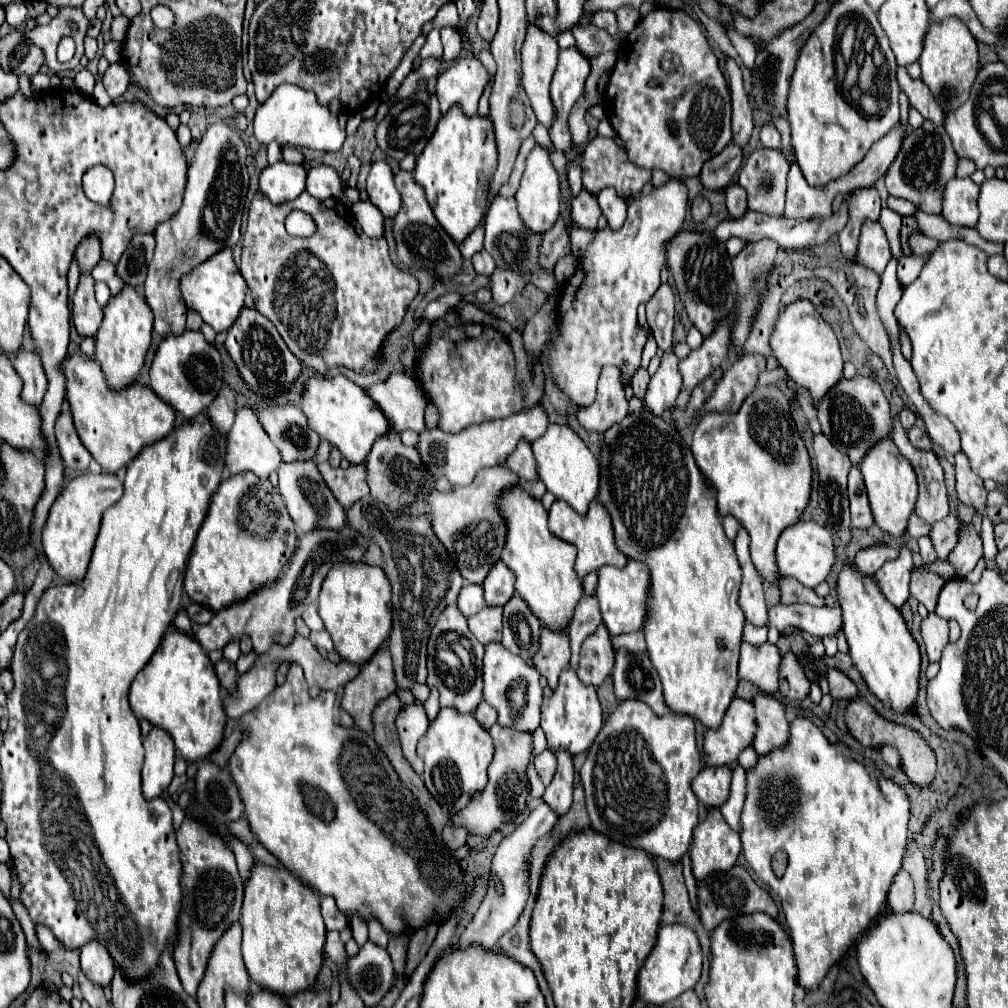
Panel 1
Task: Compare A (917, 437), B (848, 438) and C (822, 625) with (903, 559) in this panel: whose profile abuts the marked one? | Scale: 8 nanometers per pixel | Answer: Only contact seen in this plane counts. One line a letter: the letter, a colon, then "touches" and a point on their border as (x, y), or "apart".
A: apart
B: apart
C: apart

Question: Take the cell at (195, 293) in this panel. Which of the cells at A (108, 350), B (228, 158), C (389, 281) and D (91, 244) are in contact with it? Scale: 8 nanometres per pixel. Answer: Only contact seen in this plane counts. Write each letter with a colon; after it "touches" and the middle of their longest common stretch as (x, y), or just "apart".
A: apart
B: touches (193, 270)
C: touches (244, 279)
D: apart

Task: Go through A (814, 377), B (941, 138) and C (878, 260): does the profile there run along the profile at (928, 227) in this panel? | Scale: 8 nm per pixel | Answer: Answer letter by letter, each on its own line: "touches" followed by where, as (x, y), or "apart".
A: apart
B: touches (928, 213)
C: apart

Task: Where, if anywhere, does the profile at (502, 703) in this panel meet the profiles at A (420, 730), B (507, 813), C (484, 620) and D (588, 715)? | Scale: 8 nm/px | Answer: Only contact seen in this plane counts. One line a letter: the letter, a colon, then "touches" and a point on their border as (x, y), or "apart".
A: apart
B: touches (513, 730)
C: touches (491, 643)
D: touches (541, 711)

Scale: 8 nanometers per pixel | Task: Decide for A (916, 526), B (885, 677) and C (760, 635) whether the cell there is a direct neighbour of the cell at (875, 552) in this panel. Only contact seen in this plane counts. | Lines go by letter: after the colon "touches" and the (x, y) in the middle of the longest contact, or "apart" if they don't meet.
A: apart
B: touches (860, 570)
C: apart

